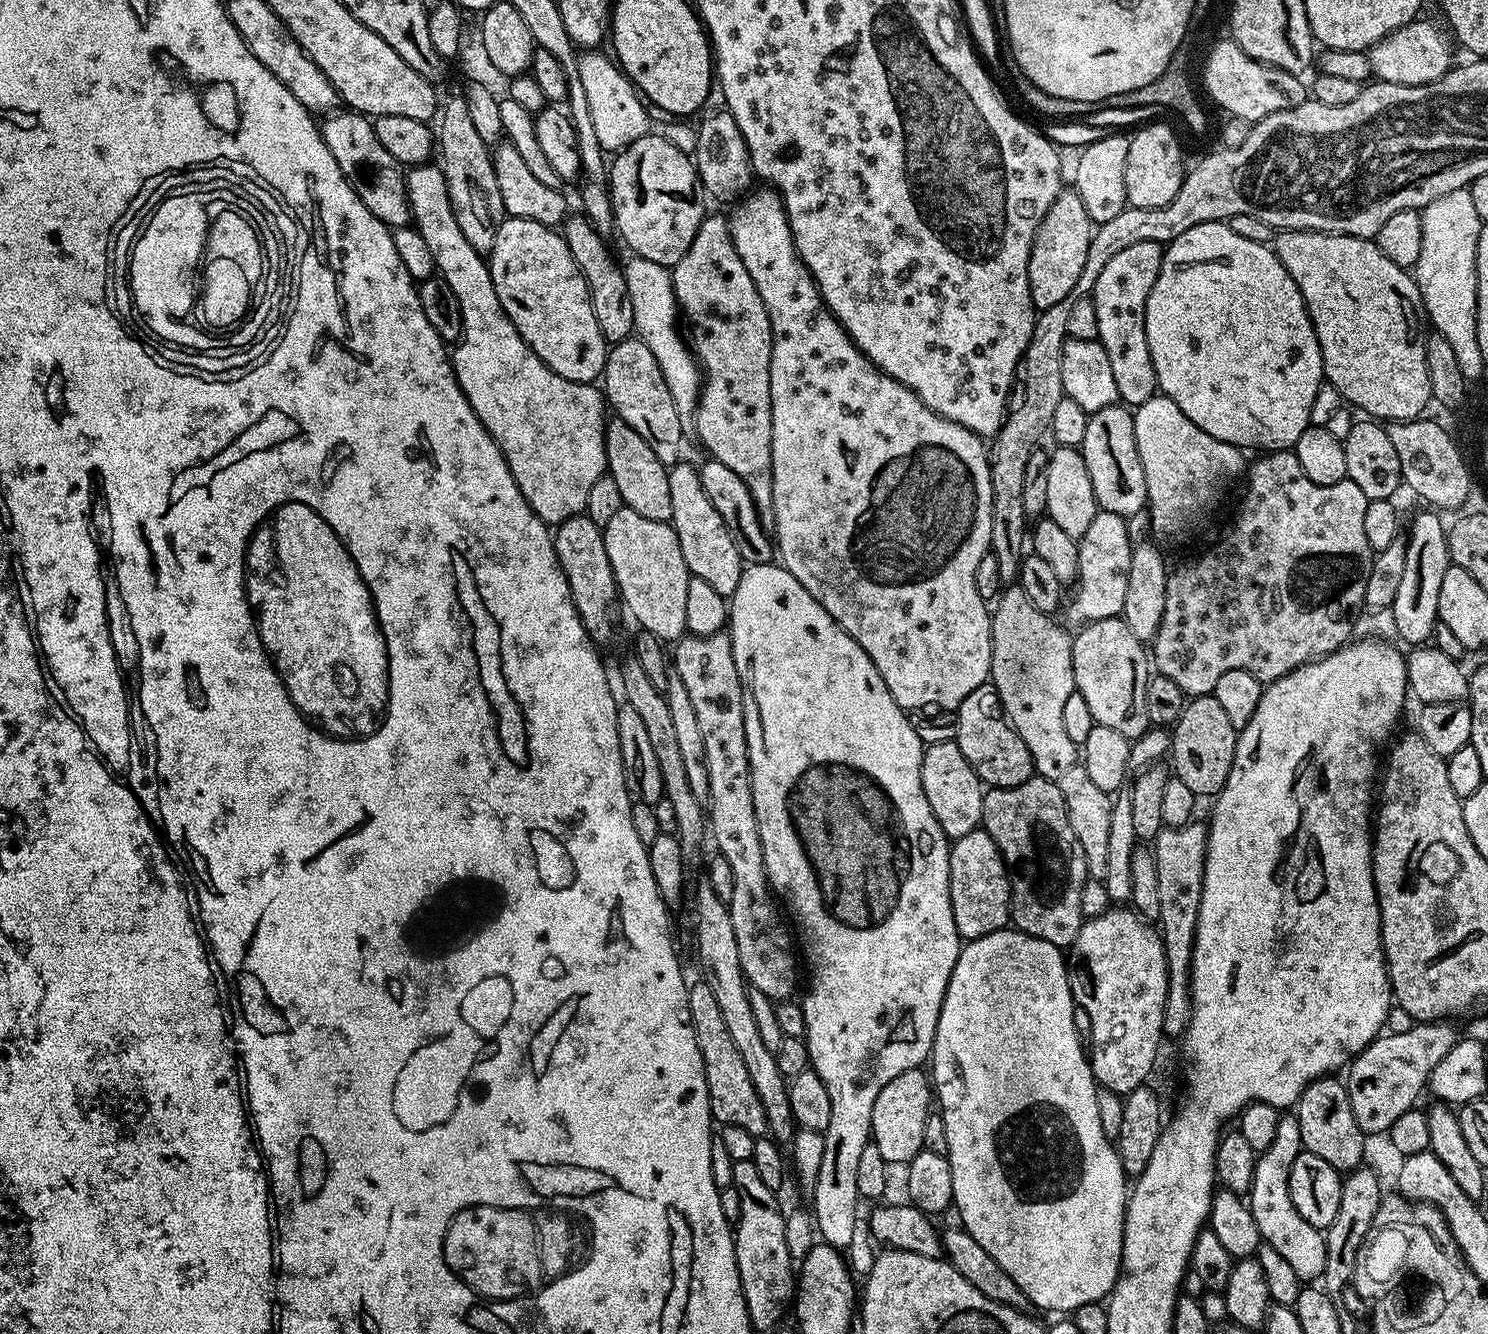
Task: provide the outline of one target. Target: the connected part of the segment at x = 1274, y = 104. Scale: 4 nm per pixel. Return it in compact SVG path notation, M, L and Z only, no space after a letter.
M1225 38L1212 48L1204 64L1204 88L1220 108L1228 111L1229 117L1255 122L1278 110L1292 108L1306 98L1306 84L1294 72L1287 72L1269 64L1258 62L1243 52L1235 40Z

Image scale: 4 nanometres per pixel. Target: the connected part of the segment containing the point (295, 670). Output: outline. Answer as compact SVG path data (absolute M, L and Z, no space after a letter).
M288 502L277 508L257 528L248 542L246 587L248 604L252 608L252 615L256 617L258 634L296 709L307 716L309 721L319 725L329 736L342 740L365 740L370 738L370 734L384 732L384 728L388 728L388 719L392 717L392 648L388 648L388 632L384 632L384 620L380 620L380 604L376 604L376 592L372 592L372 587L366 583L366 578L362 578L362 570L358 570L358 562L354 562L344 543L336 537L336 531L314 509L302 502Z

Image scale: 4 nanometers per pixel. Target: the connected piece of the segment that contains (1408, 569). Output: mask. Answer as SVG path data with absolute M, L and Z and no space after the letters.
M1424 510L1412 520L1412 529L1407 529L1406 539L1406 566L1402 566L1402 582L1398 585L1398 595L1394 598L1391 609L1394 614L1394 626L1396 636L1404 639L1408 646L1420 646L1432 640L1432 632L1438 623L1438 593L1442 587L1442 577L1446 575L1450 563L1448 554L1448 534L1446 524L1439 520L1437 513L1432 510Z

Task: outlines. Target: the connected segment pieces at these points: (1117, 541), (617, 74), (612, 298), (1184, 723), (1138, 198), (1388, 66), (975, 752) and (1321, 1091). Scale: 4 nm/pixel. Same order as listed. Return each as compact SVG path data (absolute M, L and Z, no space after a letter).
M1099 510L1094 514L1094 522L1090 522L1086 534L1078 538L1076 597L1068 604L1068 616L1076 626L1120 616L1122 602L1126 602L1126 577L1130 574L1132 546L1130 534L1126 534L1125 517Z
M584 50L579 53L578 78L582 78L586 102L590 102L594 134L598 134L598 142L604 147L605 153L615 154L629 148L638 138L649 135L648 112L644 109L645 101L641 93L624 75L623 68L611 55L603 56L602 53L600 50Z
M583 214L569 215L562 225L562 235L574 262L584 275L590 302L594 306L594 318L598 318L598 330L602 330L609 345L629 339L634 332L634 306L630 306L628 301L624 269L612 257L612 252L608 249L609 241L600 236L598 230L594 230L588 217Z
M1216 696L1191 697L1170 728L1171 771L1197 798L1219 796L1226 786L1226 778L1230 778L1237 735L1238 729L1230 723L1230 717L1222 711Z
M1148 122L1130 136L1130 154L1126 154L1126 198L1134 208L1161 208L1178 194L1186 175L1186 163L1176 136L1164 124Z
M1424 19L1411 20L1406 26L1386 34L1386 38L1368 49L1372 76L1377 81L1402 86L1422 86L1442 78L1453 67L1452 52L1448 49L1449 37L1444 37L1430 21Z
M990 682L970 690L954 713L956 722L956 745L966 754L966 762L979 774L985 785L993 788L1013 788L1031 780L1034 775L1032 755L1026 750L1019 734L1002 715L1000 695Z
M1329 1074L1310 1082L1310 1086L1306 1086L1306 1090L1294 1105L1294 1115L1302 1134L1303 1151L1318 1154L1318 1158L1330 1162L1330 1166L1334 1166L1337 1172L1347 1174L1356 1171L1365 1163L1366 1133L1358 1126L1354 1110L1350 1110L1345 1081L1335 1080L1336 1078Z

